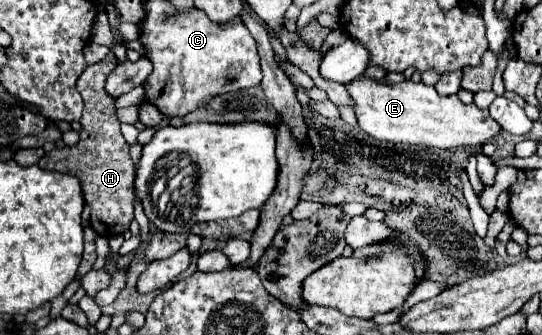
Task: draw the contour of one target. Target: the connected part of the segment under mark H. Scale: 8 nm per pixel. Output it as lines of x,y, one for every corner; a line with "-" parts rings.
106,55
102,61
88,65
78,77
78,91
84,99
84,115
80,119
80,141
74,147
56,149
40,159
40,167
48,171
60,171
76,175
84,189
84,199
90,205
90,225
102,237
114,237
128,231
134,219
134,163
130,159
130,145
120,133
120,121
116,117
116,99
106,91
106,79
116,69
118,59

